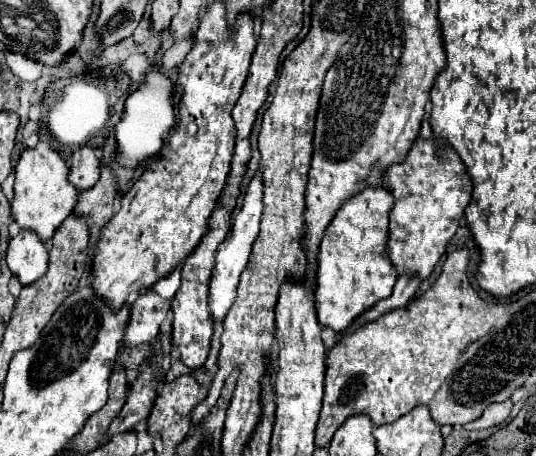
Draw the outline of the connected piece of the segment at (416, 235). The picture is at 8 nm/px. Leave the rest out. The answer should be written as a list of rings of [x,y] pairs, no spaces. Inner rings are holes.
[[[418,138],[408,152],[402,164],[394,164],[384,174],[384,188],[394,196],[394,208],[390,212],[390,238],[388,238],[388,254],[392,264],[400,274],[416,274],[426,280],[432,274],[432,268],[440,260],[446,250],[446,244],[454,236],[458,222],[464,214],[464,208],[470,202],[470,180],[464,174],[462,160],[452,152],[448,144],[440,144],[440,152],[436,152],[434,140]]]

